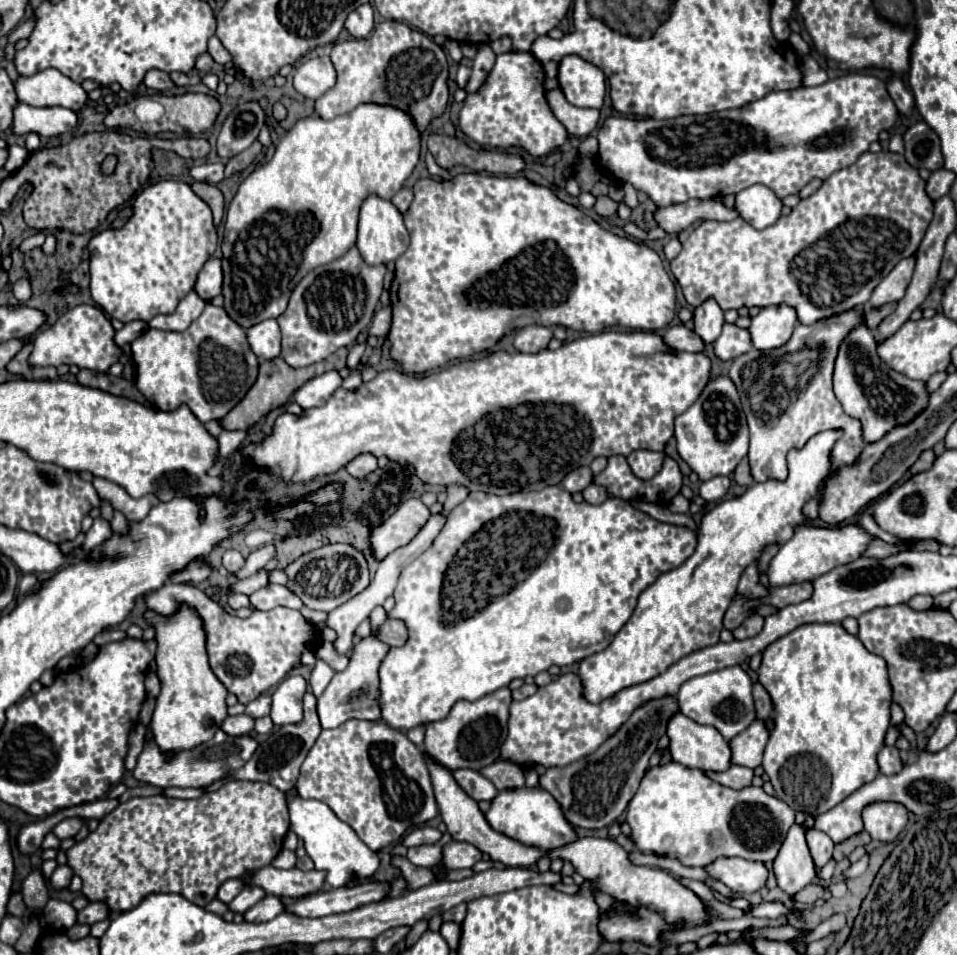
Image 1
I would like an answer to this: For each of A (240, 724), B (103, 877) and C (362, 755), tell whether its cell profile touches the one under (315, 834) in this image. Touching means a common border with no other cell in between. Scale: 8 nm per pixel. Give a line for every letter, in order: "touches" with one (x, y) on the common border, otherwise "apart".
A: apart
B: touches (288, 812)
C: touches (339, 819)

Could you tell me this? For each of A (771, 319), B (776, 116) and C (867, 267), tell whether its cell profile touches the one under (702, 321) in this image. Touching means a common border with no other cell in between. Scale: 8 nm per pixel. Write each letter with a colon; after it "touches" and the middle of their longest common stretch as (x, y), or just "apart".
A: apart
B: apart
C: touches (712, 299)

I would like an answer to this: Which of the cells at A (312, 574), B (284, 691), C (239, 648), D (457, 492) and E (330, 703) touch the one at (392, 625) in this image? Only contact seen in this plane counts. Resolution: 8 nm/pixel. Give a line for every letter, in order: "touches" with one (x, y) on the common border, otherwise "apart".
A: apart
B: apart
C: apart
D: apart
E: touches (379, 639)

